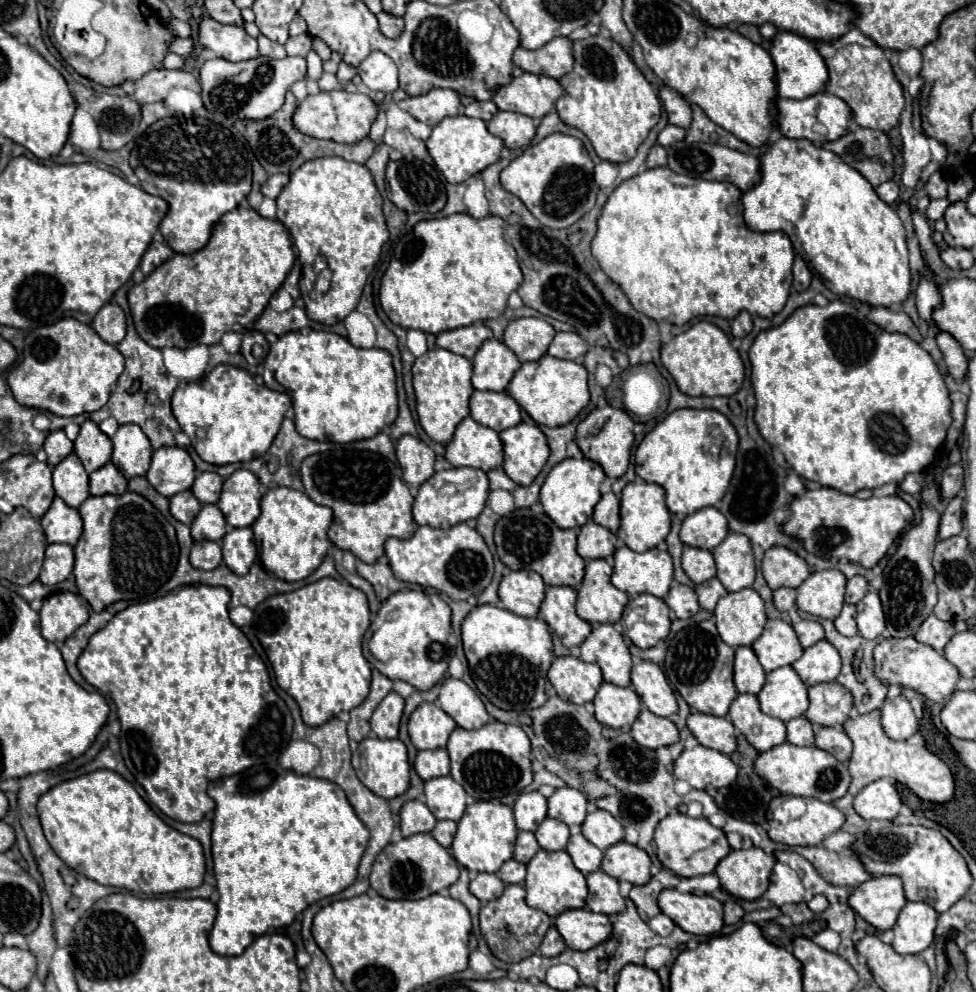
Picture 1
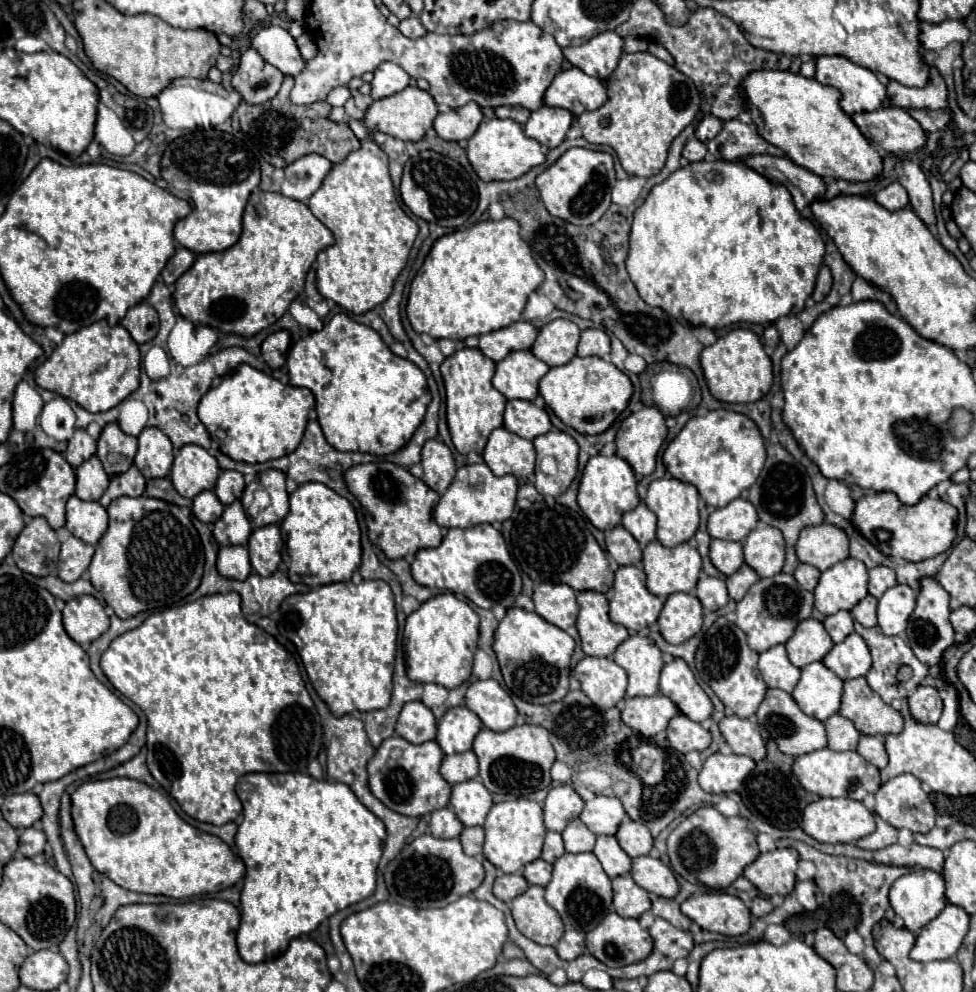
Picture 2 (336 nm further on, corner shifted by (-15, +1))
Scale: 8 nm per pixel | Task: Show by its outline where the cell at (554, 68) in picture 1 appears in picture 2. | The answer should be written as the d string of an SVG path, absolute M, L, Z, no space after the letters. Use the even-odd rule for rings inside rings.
M601 32L581 46L563 48L565 60L589 76L605 80L623 54L623 38L617 32Z

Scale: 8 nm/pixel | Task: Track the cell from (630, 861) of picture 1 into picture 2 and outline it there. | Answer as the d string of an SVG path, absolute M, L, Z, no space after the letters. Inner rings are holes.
M651 856L635 858L631 866L631 876L641 888L663 898L675 898L679 890L673 870L665 866L661 860Z

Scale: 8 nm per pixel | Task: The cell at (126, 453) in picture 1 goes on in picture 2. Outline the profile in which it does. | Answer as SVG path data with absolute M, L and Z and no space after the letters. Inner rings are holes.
M145 428L139 434L139 450L135 466L145 478L163 478L169 474L173 464L171 440L159 428Z

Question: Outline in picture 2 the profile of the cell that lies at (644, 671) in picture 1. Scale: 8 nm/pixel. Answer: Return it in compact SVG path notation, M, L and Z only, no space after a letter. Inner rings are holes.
M675 658L673 662L665 664L665 668L661 670L659 690L667 698L671 698L671 702L687 718L691 718L695 722L709 718L713 712L713 704L711 704L709 696L697 684L693 672L681 658Z

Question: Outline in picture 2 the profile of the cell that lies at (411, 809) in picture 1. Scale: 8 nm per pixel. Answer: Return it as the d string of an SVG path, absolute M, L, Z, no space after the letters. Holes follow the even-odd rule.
M445 806L441 810L431 812L429 830L437 838L457 838L461 834L461 830L463 830L463 824L455 816L455 812L449 806Z

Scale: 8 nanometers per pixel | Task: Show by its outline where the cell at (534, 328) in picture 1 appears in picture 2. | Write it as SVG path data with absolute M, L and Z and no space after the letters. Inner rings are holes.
M565 318L551 320L539 330L531 352L549 366L567 364L575 356L579 334L581 330L575 322Z

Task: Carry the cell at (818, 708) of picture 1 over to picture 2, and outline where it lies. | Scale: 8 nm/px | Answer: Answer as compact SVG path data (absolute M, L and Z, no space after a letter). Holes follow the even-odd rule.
M865 678L845 680L839 714L849 718L861 734L897 734L903 718L887 706L865 682Z

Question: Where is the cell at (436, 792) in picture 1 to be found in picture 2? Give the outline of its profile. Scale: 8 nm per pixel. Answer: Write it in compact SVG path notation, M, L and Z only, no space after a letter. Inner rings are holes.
M465 780L451 786L449 804L463 826L481 826L493 806L493 800L479 780Z

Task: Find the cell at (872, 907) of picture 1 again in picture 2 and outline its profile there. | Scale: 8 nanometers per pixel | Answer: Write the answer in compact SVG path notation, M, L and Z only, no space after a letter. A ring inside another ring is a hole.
M913 870L893 882L889 902L893 912L903 918L905 928L917 932L945 906L943 876L933 870Z

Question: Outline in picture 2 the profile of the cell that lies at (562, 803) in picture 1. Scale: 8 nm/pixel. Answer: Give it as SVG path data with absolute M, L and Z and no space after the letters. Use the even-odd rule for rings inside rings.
M595 796L593 800L585 802L585 808L579 818L593 834L599 836L599 834L615 834L623 816L625 810L619 798Z

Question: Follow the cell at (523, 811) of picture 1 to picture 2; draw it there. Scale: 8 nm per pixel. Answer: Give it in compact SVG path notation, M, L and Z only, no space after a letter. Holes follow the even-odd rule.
M561 784L549 790L543 806L545 828L553 832L563 832L563 828L575 820L583 810L583 800L569 784Z

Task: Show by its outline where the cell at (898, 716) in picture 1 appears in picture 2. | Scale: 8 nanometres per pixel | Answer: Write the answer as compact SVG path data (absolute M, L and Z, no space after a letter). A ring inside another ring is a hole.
M919 686L915 694L909 696L909 710L919 724L937 724L943 710L939 692L931 686Z

